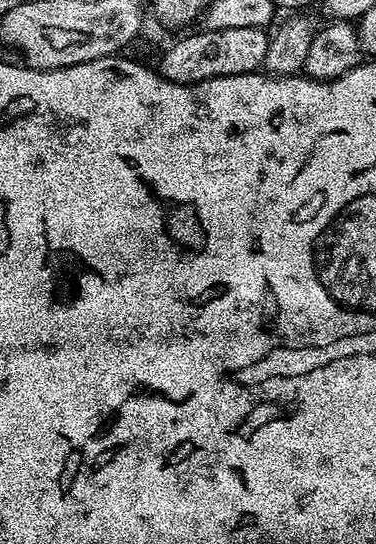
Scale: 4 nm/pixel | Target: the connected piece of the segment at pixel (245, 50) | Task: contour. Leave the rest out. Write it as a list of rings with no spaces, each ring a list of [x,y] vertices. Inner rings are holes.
[[[263,28],[190,31],[161,56],[159,71],[163,78],[176,84],[194,84],[220,76],[258,71],[267,58],[270,33]]]

